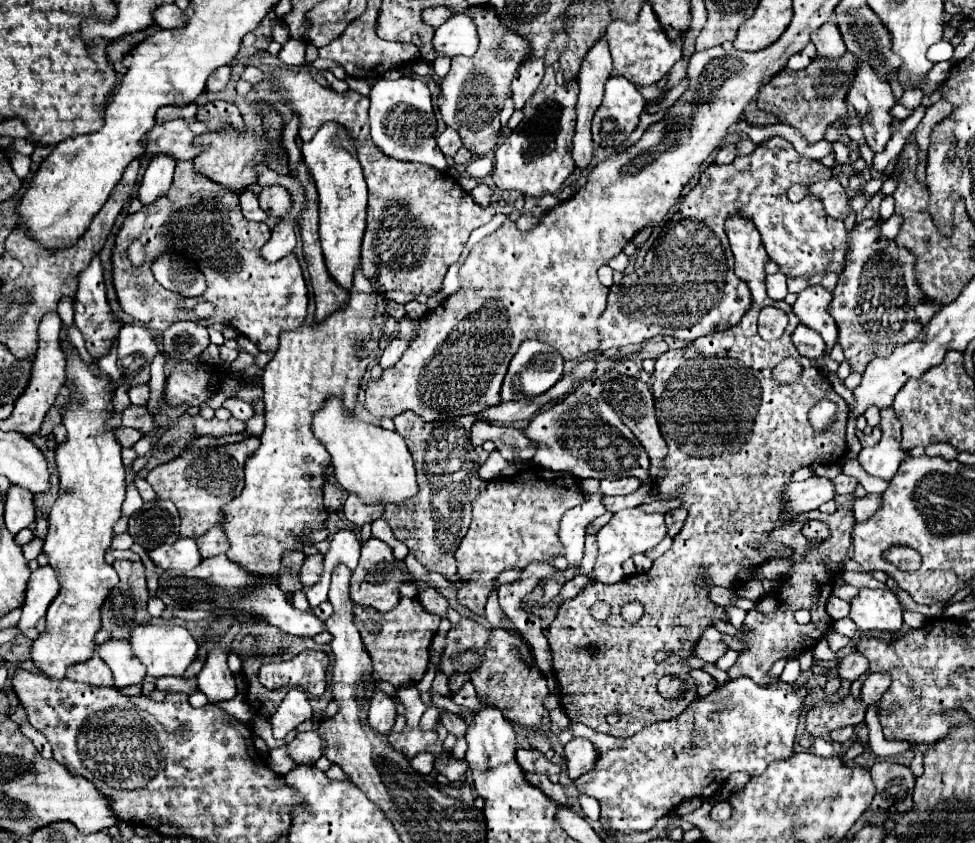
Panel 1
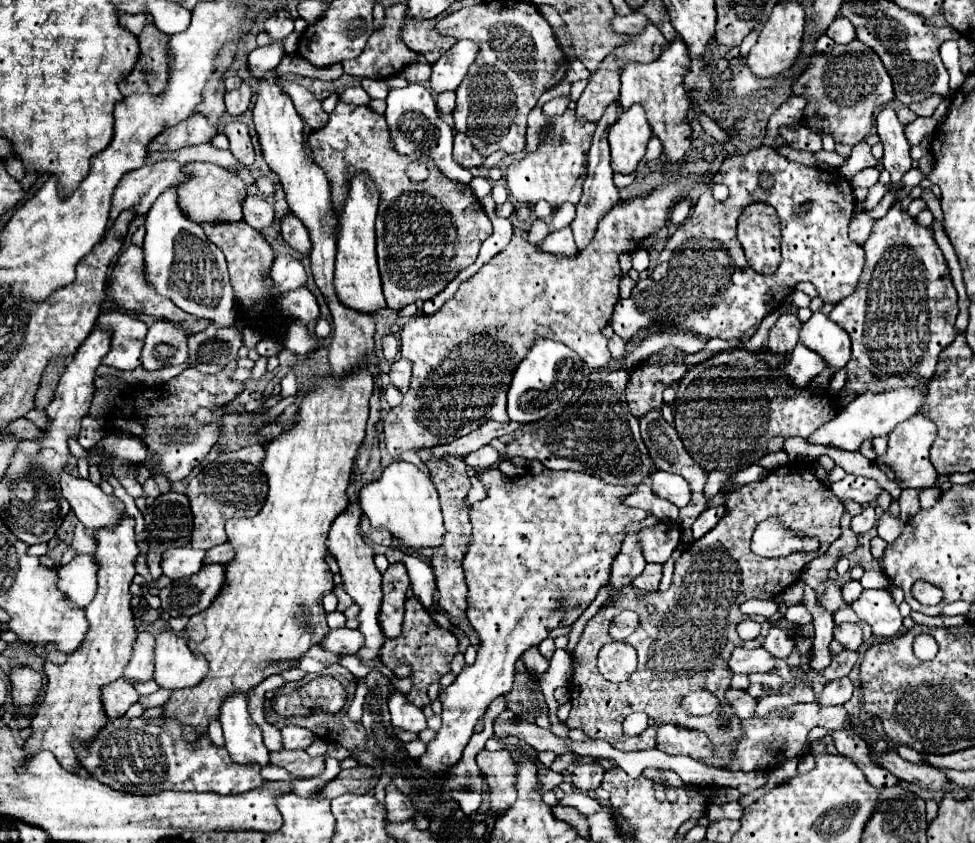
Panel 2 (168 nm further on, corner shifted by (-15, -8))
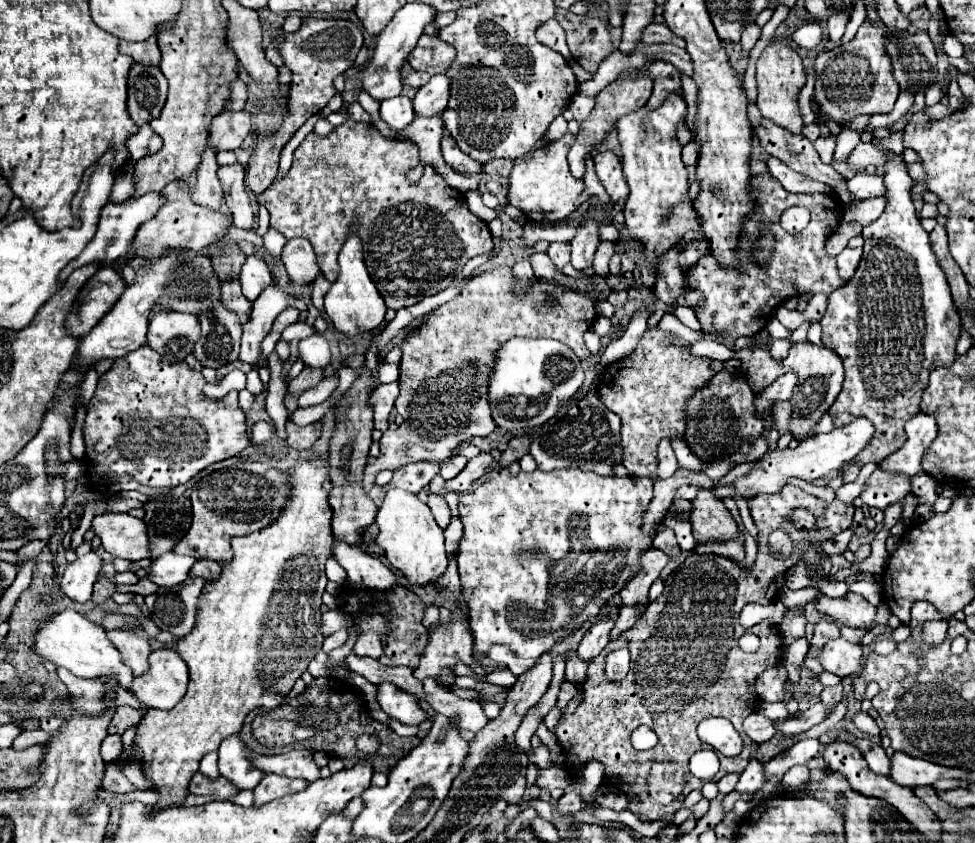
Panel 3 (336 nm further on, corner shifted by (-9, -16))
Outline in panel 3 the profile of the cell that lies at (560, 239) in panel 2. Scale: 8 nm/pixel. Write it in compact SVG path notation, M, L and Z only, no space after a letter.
M553 242L553 244L549 244L549 250L547 250L547 254L557 270L563 270L563 266L569 262L569 252L571 252L569 242Z

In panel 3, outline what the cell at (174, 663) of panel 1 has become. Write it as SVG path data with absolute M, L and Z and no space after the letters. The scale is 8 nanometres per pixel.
M157 648L149 654L149 672L131 684L131 692L147 704L147 708L169 710L187 692L189 670L173 648Z

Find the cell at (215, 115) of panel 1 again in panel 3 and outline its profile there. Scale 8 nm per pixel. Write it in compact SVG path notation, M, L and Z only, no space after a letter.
M231 164L231 166L221 166L219 168L219 178L225 190L225 202L231 210L233 216L233 226L251 230L253 228L253 208L251 200L245 188L245 168L243 164Z

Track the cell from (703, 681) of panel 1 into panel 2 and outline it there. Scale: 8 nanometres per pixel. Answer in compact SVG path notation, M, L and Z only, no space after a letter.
M731 688L731 690L727 692L727 700L731 702L731 706L735 708L735 714L737 714L741 720L747 720L751 714L755 714L757 700L751 698L745 690L735 690L735 688Z

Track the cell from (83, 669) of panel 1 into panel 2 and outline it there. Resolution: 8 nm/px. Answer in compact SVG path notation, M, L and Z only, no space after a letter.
M123 678L103 688L103 708L109 718L123 716L129 710L129 706L137 702L137 698L139 698L137 690L131 684L127 684Z

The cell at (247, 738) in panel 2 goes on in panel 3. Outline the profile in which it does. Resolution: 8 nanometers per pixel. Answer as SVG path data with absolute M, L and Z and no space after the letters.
M233 734L225 738L219 746L219 772L233 784L237 784L239 790L255 788L263 776L259 768L251 762L251 756L247 756L249 746L241 738L241 734Z

